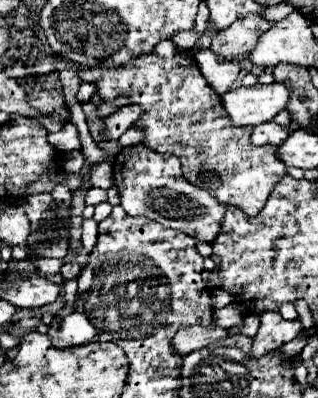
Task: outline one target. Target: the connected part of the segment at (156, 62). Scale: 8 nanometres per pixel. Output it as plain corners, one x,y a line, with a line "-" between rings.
145,54
145,56
139,56
137,60
131,60
129,64
119,66
119,68
81,68
79,76
85,82
97,84
97,88
99,88
97,94
105,102
113,102
117,96
129,96
133,104
143,106
145,114
141,116
141,120
135,126
145,130
145,134
147,134
145,146
155,152
175,154
181,160
183,176
191,184
209,190
223,204
237,206
247,216
257,216
261,212
261,208
265,206
275,184
287,174
287,166
281,164
281,160
277,160
275,146
253,146
251,144
249,136
251,136
253,128
231,124
229,132
225,132
229,118
225,116
221,96
205,82
203,74
199,72
199,66
195,64
195,60
191,56
159,58
157,54

